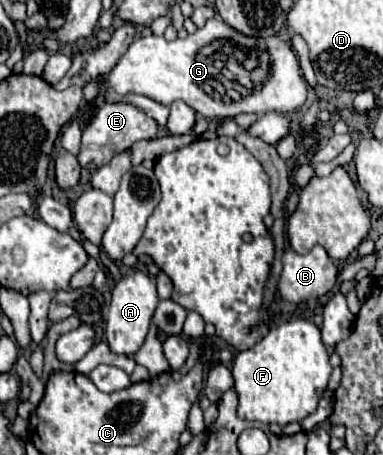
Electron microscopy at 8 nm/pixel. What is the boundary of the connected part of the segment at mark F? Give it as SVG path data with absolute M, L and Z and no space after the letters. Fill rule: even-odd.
M290 319L272 325L252 349L240 351L232 365L234 389L238 391L238 417L246 421L286 425L302 421L316 411L330 377L328 351L320 339L320 329L306 319Z

